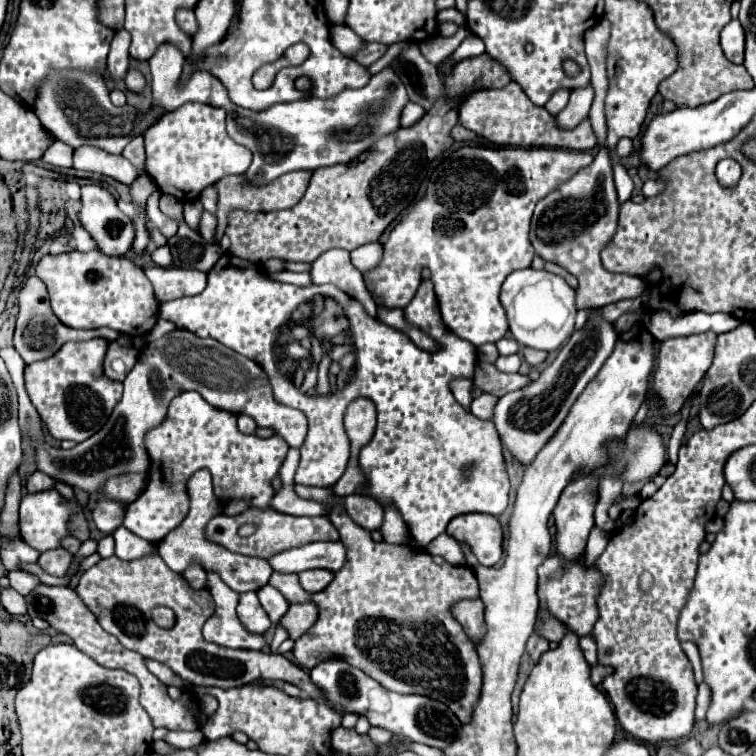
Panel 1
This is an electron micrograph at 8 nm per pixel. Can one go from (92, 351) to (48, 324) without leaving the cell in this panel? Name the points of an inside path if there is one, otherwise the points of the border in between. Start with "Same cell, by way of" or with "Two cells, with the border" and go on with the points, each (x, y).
Two cells, with the border (46, 358), (56, 354), (68, 342), (106, 339), (109, 343)

